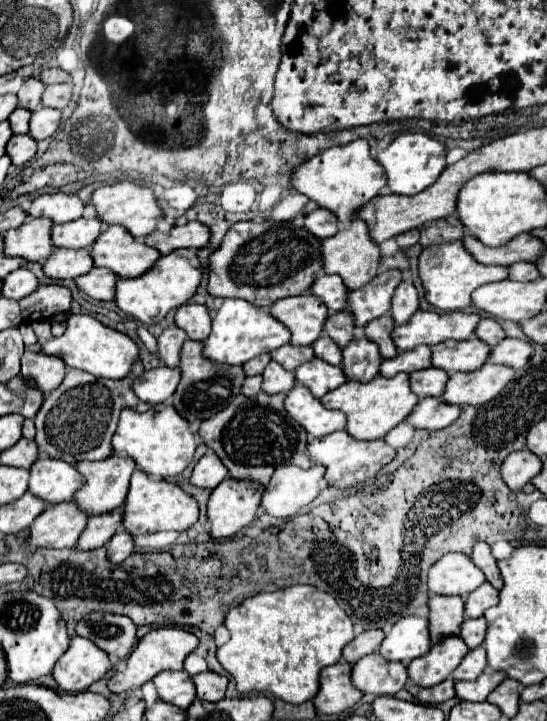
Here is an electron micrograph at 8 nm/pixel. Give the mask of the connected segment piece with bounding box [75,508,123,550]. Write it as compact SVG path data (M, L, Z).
M115 508L107 514L89 518L75 548L77 550L93 550L93 548L105 546L109 542L109 538L119 530L121 516L123 516L123 508Z

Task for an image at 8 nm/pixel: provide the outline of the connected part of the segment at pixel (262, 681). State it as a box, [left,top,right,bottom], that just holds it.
[217,584,355,704]

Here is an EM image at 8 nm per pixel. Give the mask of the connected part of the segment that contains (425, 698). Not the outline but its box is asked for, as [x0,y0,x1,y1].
[407,678,455,704]

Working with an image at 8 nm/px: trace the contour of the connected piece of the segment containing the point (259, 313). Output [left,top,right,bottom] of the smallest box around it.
[203,298,289,366]

